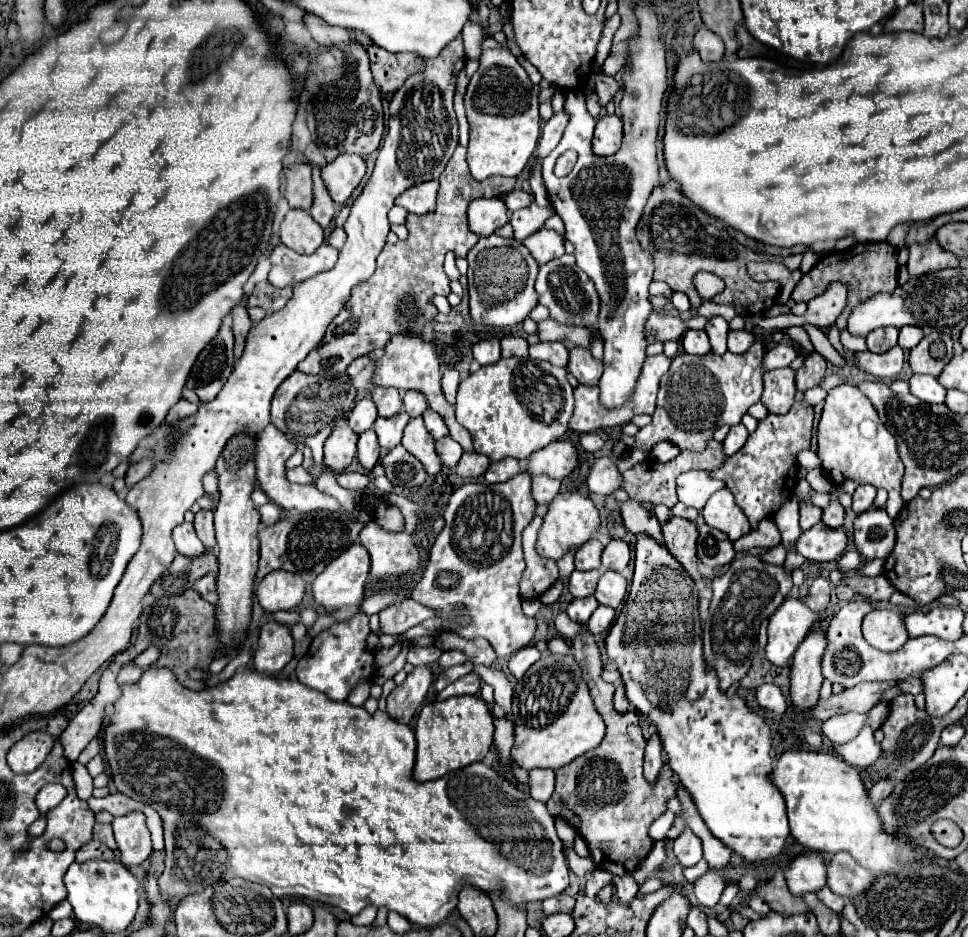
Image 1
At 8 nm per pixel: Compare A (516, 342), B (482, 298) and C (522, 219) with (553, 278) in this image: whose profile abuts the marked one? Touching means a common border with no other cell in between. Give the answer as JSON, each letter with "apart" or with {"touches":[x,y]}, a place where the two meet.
{"A":"apart","B":{"touches":[534,286]},"C":"apart"}

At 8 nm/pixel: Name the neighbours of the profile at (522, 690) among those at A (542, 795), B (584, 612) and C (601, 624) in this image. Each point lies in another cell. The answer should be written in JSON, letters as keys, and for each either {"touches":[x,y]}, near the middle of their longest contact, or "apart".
{"A":{"touches":[541,768]},"B":"apart","C":"apart"}

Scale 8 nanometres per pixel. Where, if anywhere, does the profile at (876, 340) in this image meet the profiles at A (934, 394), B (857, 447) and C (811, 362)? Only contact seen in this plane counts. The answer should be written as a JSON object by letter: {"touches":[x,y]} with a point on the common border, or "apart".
{"A":"apart","B":"apart","C":"apart"}

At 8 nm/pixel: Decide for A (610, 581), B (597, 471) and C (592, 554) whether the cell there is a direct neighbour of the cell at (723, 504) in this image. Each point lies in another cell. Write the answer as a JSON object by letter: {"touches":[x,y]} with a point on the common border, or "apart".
{"A":"apart","B":"apart","C":"apart"}

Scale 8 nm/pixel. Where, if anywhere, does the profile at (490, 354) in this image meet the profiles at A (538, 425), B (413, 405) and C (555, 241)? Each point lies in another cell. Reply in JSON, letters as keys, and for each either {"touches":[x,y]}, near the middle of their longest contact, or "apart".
{"A":{"touches":[491,363]},"B":"apart","C":"apart"}

